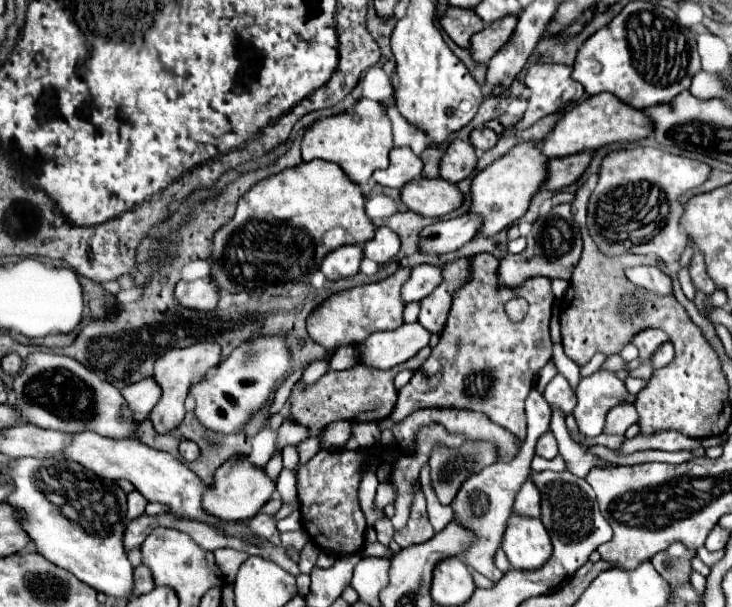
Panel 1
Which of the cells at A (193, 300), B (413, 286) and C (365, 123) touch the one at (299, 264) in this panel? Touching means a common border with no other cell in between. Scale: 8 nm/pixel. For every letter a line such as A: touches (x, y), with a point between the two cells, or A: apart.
A: touches (213, 283)
B: apart
C: touches (335, 164)

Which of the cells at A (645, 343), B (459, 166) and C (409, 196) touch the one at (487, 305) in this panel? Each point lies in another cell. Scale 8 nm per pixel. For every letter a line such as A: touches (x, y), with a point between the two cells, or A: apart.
A: apart
B: apart
C: apart

